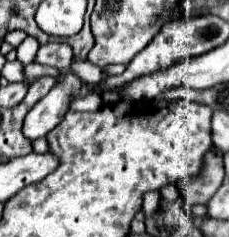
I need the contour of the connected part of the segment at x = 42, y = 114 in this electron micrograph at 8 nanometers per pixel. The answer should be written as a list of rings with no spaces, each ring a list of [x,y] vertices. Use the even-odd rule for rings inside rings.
[[[64,70],[56,76],[54,88],[28,112],[24,120],[24,134],[30,140],[46,136],[56,128],[70,108],[70,102],[80,94],[84,86],[90,86],[72,70]]]

